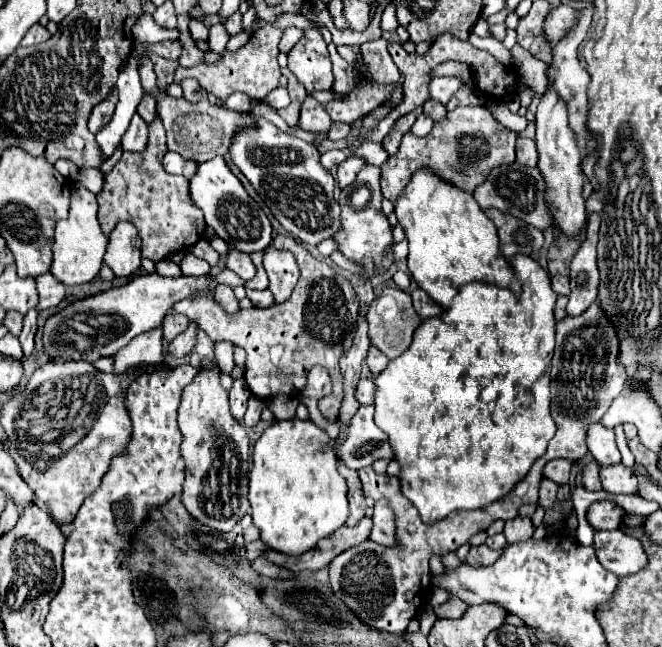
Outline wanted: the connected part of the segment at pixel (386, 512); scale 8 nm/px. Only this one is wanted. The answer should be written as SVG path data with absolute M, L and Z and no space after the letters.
M375 502L375 512L373 512L373 532L371 540L383 546L397 546L397 534L395 534L395 514L389 506L389 502Z

